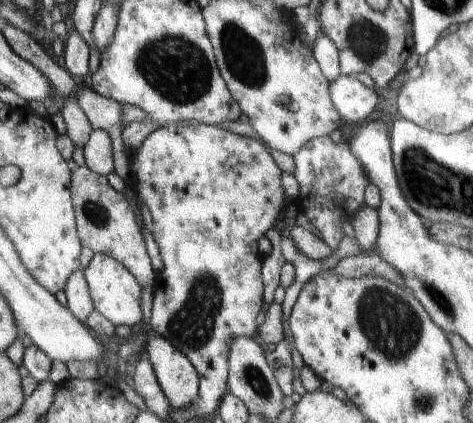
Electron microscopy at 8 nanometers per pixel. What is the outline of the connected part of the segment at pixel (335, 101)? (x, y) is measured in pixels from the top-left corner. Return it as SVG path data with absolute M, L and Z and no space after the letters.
M340 74L329 83L330 99L342 121L358 125L369 121L372 111L381 103L381 93L368 89L353 76Z

